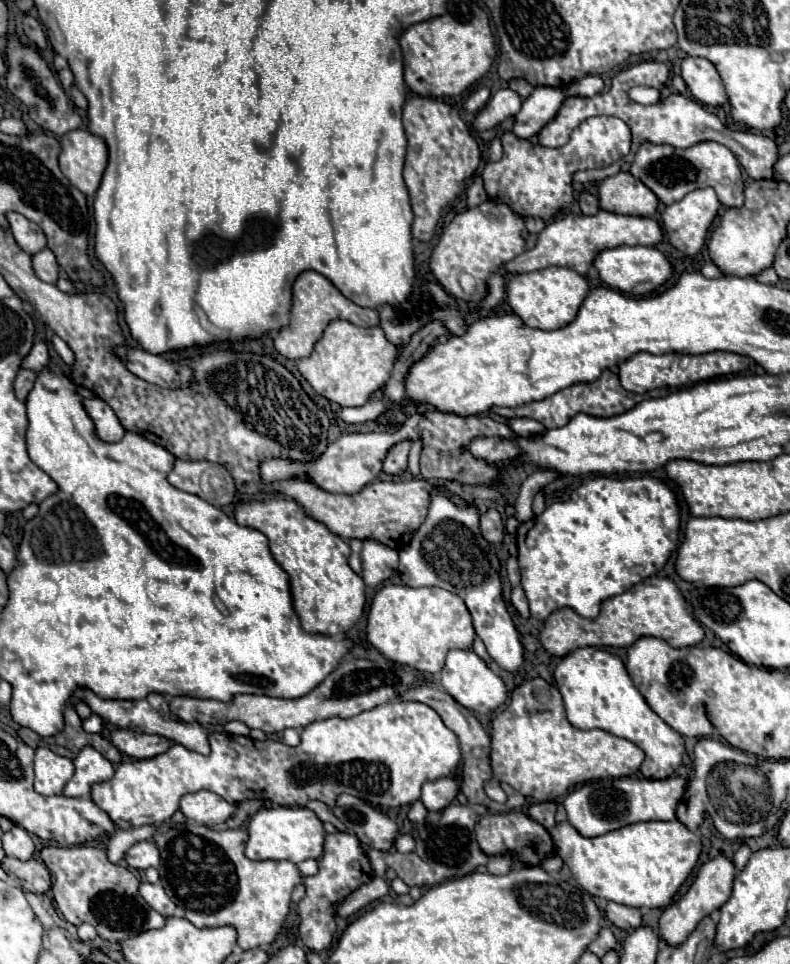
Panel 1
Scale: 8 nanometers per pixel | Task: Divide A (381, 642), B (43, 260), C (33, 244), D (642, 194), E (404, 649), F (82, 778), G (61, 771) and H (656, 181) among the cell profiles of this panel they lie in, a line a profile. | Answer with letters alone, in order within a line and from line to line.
A E
B
C
D
F
G
H

